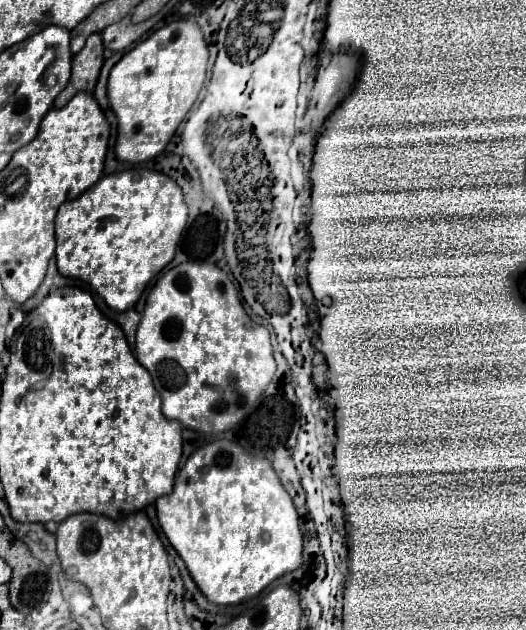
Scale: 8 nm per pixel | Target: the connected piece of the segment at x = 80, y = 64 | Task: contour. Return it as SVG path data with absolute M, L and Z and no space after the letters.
M93 33L93 35L87 37L85 47L77 55L73 55L71 81L63 89L63 93L55 99L53 107L67 105L67 101L79 91L93 93L101 65L103 65L103 39L101 39L99 33Z

